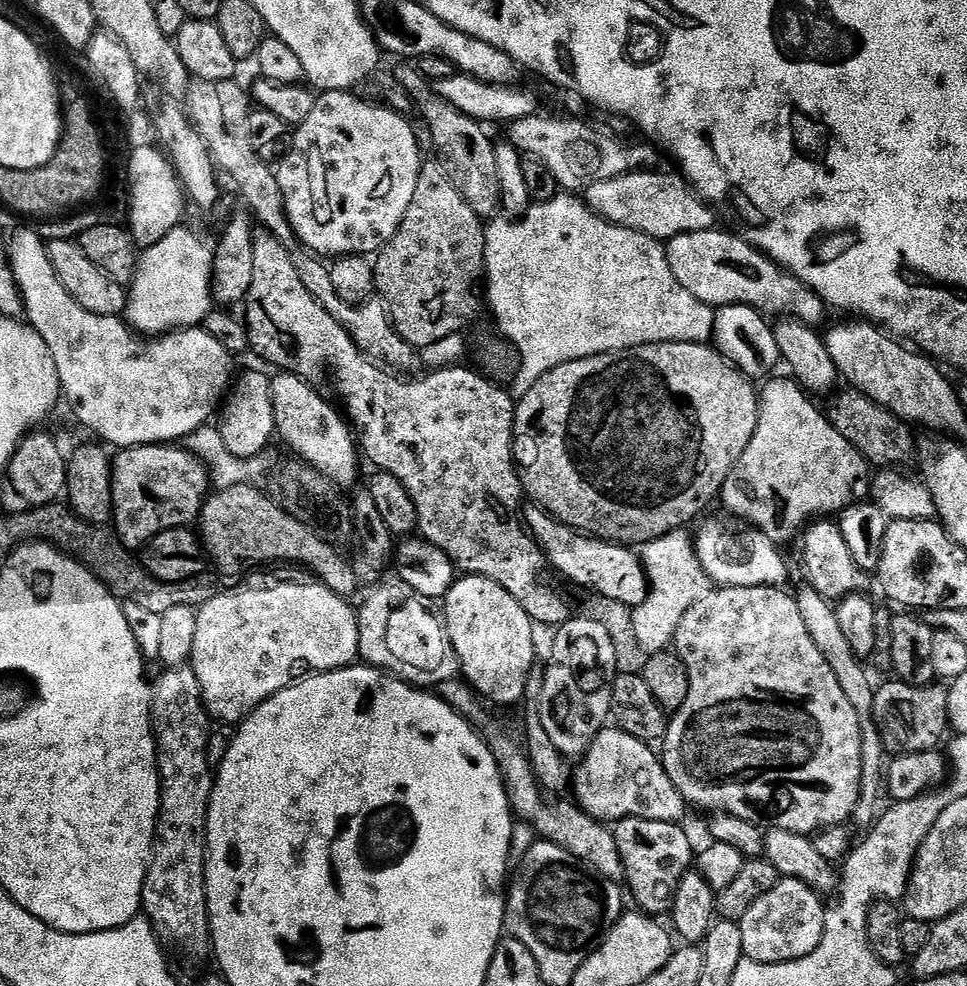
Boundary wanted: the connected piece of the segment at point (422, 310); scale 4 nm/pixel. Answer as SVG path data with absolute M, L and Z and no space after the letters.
M425 167L404 221L382 249L384 260L375 261L375 291L388 307L388 316L396 327L396 333L417 350L455 337L455 332L479 310L480 304L482 308L481 293L480 296L476 293L476 287L479 284L481 287L484 272L484 228L479 219L481 217L476 209L464 199L464 195L450 183L439 167Z

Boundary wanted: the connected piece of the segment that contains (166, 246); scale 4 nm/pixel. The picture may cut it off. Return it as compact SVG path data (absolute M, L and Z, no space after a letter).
M187 226L170 230L170 234L166 234L166 238L162 238L157 244L151 244L149 248L143 249L136 266L136 274L132 277L131 285L127 289L127 323L137 333L148 338L155 338L161 334L167 334L189 326L203 325L208 312L213 311L214 308L212 299L213 255L213 249L209 245L207 248Z

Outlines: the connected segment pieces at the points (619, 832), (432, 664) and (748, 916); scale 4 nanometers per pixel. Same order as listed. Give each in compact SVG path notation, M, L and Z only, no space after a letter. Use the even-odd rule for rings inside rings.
M626 818L615 821L612 837L624 863L624 880L636 899L635 907L645 914L667 913L680 878L694 864L694 851L679 823L654 822L646 818Z
M398 578L384 580L376 584L368 592L364 605L359 605L356 622L358 624L359 659L367 667L379 668L380 671L414 684L417 688L425 689L427 686L438 686L447 680L457 679L460 664L456 661L454 646L444 629L443 619L431 612L430 602L422 594L418 594L406 582Z
M791 878L777 879L772 888L762 893L754 903L740 916L738 925L741 932L741 950L743 955L755 964L781 964L791 960L801 960L820 944L823 934L825 905L820 905L817 893L800 880Z

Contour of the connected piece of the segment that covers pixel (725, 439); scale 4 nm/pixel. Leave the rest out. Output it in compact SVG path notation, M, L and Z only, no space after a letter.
M662 342L661 344L643 344L637 348L627 348L626 350L618 350L617 352L607 352L606 354L598 354L590 358L582 358L574 362L566 362L557 368L549 368L545 371L544 376L536 381L531 388L523 393L524 397L518 400L514 408L514 415L512 417L512 459L518 469L518 475L523 488L528 496L536 504L541 504L545 508L547 515L551 519L564 524L567 528L574 528L577 532L585 533L589 536L596 537L597 540L608 540L611 544L623 544L625 546L637 546L642 543L650 542L659 536L666 535L676 529L683 529L688 526L692 519L707 506L711 500L717 499L718 493L724 486L724 480L728 473L736 467L736 461L739 460L741 452L746 450L746 446L754 430L756 429L756 410L758 407L758 392L754 387L752 389L753 381L749 377L739 373L719 352L715 347L708 344L691 344L690 342Z

